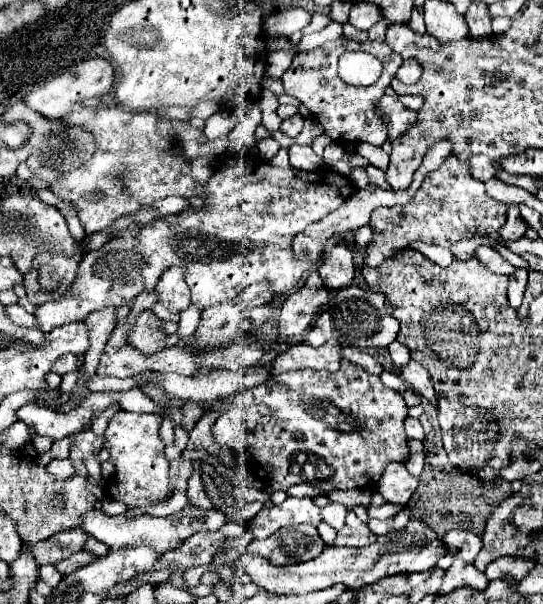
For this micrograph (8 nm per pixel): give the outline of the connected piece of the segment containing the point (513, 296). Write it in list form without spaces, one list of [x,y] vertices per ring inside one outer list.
[[[515,268],[515,272],[509,276],[509,302],[515,308],[521,306],[525,284],[527,284],[527,268]]]

